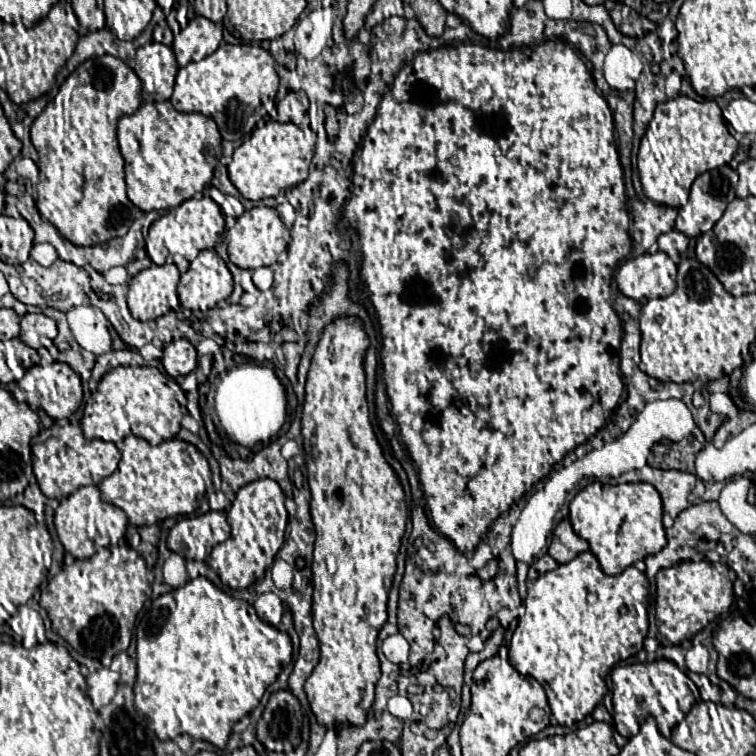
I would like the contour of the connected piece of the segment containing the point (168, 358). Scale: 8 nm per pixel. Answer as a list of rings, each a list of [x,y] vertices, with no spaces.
[[[187,339],[174,340],[163,349],[161,363],[171,377],[185,377],[197,367],[197,351]]]

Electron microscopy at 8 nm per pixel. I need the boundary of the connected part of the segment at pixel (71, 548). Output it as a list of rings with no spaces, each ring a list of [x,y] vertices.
[[[87,485],[79,487],[73,495],[61,499],[57,511],[54,512],[54,525],[65,551],[71,553],[75,559],[87,559],[99,547],[123,545],[118,543],[126,533],[127,515],[119,507],[101,501],[97,485]]]

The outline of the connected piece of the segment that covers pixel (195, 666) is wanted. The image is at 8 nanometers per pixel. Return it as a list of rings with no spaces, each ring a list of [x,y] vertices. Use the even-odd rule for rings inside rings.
[[[207,577],[191,579],[191,581],[187,581],[183,587],[173,589],[173,591],[161,595],[161,597],[157,597],[157,599],[151,603],[149,611],[141,617],[135,635],[137,635],[137,681],[135,681],[133,686],[135,696],[134,704],[136,709],[147,717],[149,729],[151,729],[161,741],[175,739],[177,735],[187,733],[187,735],[191,735],[193,739],[209,741],[209,743],[213,743],[213,745],[219,747],[219,749],[225,749],[233,725],[235,725],[243,715],[251,713],[251,711],[259,705],[265,689],[277,679],[277,675],[281,673],[281,669],[291,663],[291,653],[293,653],[293,649],[291,649],[291,639],[289,639],[289,635],[287,635],[285,631],[279,631],[277,627],[263,623],[263,621],[257,617],[257,613],[255,613],[255,609],[253,609],[251,603],[241,601],[241,599],[235,599],[235,597],[223,593],[223,591],[221,591],[217,585],[213,585]]]

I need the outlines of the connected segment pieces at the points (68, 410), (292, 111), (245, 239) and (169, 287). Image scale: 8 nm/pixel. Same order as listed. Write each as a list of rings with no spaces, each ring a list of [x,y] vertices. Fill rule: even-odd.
[[[53,361],[49,365],[35,365],[27,369],[25,377],[17,381],[17,387],[12,395],[17,402],[26,402],[33,410],[43,409],[49,417],[57,421],[67,419],[71,413],[77,411],[83,399],[82,381],[67,363]]]
[[[292,91],[284,99],[277,102],[276,108],[278,112],[277,121],[281,123],[291,122],[299,125],[306,115],[306,111],[299,101],[297,94]]]
[[[253,207],[251,211],[245,211],[237,223],[227,231],[227,251],[229,251],[229,259],[243,269],[257,269],[263,265],[273,265],[277,263],[279,255],[287,249],[291,241],[291,233],[285,227],[285,223],[281,221],[281,217],[277,215],[275,209],[271,207]]]
[[[173,263],[151,265],[149,269],[139,271],[131,283],[127,293],[127,304],[131,315],[139,321],[151,321],[169,311],[178,311],[181,307],[177,295],[179,271]],[[171,299],[173,303],[171,309]]]

